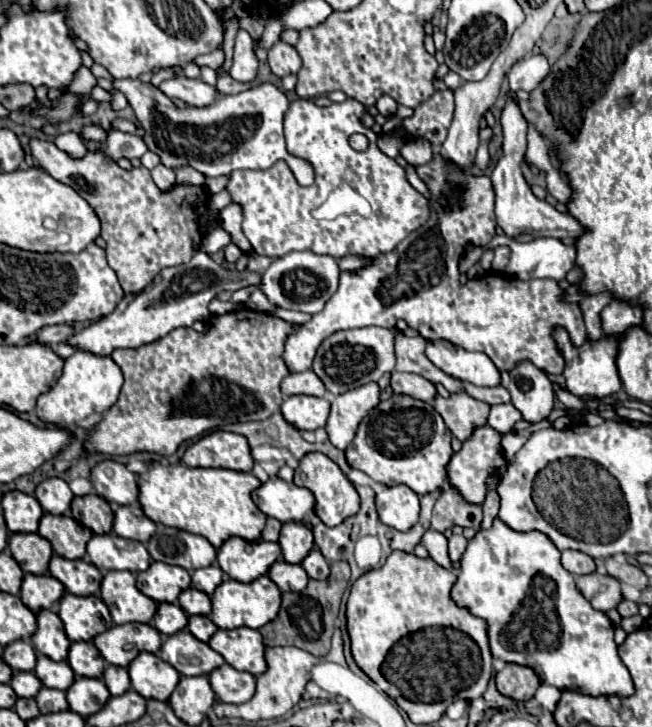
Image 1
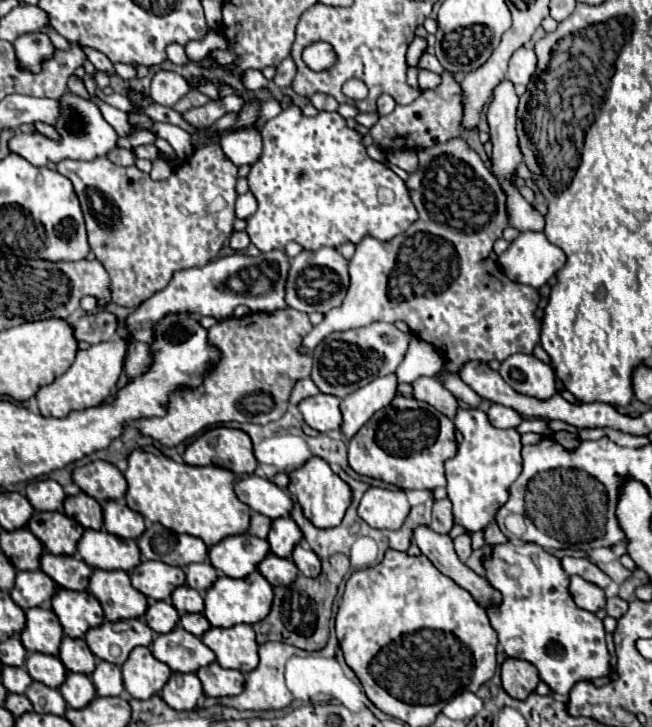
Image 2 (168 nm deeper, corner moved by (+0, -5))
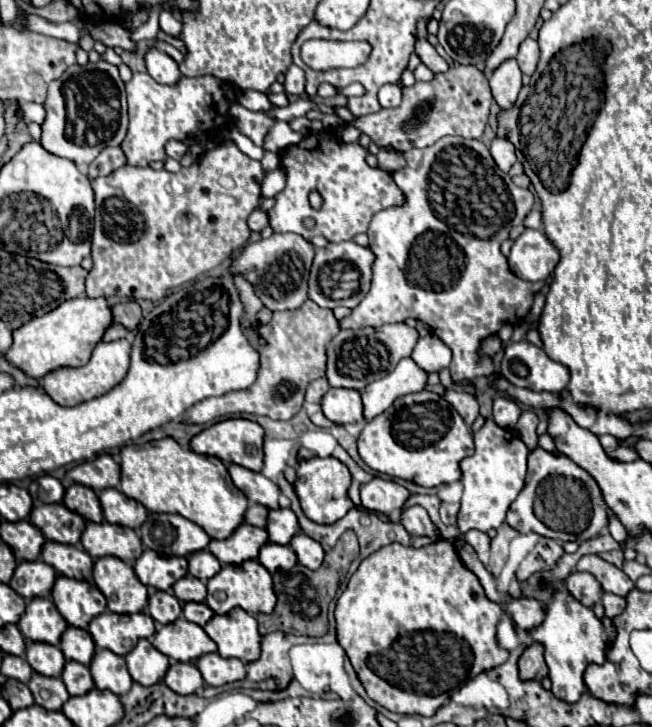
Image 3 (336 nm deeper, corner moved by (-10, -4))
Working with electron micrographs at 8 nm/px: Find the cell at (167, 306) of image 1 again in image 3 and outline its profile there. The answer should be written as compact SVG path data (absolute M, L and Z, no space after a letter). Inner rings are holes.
M273 233L269 239L249 243L231 261L229 273L243 275L255 289L255 295L271 311L299 309L307 301L307 277L313 261L313 245L295 233Z

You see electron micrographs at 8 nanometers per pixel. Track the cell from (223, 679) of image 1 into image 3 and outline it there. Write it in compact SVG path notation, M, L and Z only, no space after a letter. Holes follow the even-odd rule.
M207 653L197 659L197 667L207 685L221 687L247 677L247 669L239 659L225 659L219 653Z

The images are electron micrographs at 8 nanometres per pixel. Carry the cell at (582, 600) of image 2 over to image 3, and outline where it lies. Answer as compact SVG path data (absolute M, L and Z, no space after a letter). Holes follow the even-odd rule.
M579 571L573 573L567 579L567 589L577 601L581 601L587 607L593 607L595 603L599 603L603 595L599 581L591 573L579 573Z

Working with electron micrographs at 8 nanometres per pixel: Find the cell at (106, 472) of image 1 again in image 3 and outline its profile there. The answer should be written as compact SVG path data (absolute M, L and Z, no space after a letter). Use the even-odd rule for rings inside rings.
M103 453L95 461L85 461L85 463L77 465L77 467L73 467L67 473L67 477L73 479L75 483L91 487L93 491L99 493L103 489L119 485L119 481L121 481L121 467L111 455Z

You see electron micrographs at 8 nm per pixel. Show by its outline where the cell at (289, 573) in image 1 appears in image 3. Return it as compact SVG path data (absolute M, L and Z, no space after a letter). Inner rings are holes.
M265 543L259 551L259 561L269 573L277 573L279 569L293 569L297 565L295 551L289 545Z

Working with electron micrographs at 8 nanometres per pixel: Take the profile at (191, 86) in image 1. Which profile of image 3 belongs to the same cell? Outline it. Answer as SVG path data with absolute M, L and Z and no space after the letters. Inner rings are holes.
M149 49L145 63L147 63L147 73L161 85L177 85L179 79L183 77L179 73L179 65L159 49Z

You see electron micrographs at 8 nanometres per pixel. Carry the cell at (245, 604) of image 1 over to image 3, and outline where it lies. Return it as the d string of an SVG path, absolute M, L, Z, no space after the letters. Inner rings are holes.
M245 561L241 565L225 565L215 577L209 579L207 583L207 599L205 603L217 613L217 615L227 615L235 607L247 611L247 613L273 613L275 609L275 591L271 585L271 575L269 571L257 561Z

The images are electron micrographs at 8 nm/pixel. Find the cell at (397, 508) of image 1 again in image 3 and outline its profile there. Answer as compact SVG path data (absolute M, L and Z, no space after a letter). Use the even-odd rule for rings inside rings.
M375 477L373 481L361 485L363 507L375 513L383 513L387 517L401 511L407 497L411 497L411 493L403 485L395 481L385 481L381 477Z

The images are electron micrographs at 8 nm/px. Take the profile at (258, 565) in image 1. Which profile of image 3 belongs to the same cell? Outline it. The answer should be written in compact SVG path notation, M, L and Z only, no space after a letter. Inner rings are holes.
M249 523L235 529L235 533L221 541L211 541L209 551L223 563L223 565L241 565L243 561L257 559L259 549L269 541L267 531L253 527Z

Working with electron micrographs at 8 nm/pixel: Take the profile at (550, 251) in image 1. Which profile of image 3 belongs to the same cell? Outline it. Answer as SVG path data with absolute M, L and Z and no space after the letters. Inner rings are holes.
M525 229L511 247L511 271L525 281L547 281L557 263L559 251L543 231Z

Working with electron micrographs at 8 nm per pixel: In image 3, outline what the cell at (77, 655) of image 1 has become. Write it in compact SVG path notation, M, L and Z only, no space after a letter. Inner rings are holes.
M67 627L67 631L61 637L61 651L67 659L89 665L91 657L95 657L95 641L85 629Z

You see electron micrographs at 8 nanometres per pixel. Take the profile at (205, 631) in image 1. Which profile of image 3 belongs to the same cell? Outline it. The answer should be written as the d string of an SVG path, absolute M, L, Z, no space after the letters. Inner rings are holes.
M185 603L183 605L183 617L191 623L197 623L197 625L205 625L215 613L211 613L211 609L205 605L205 603Z

